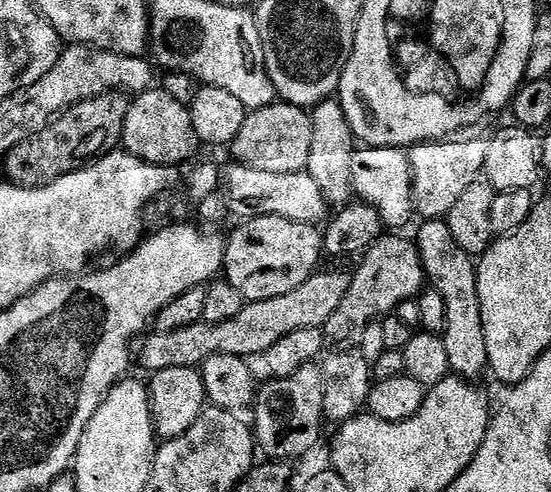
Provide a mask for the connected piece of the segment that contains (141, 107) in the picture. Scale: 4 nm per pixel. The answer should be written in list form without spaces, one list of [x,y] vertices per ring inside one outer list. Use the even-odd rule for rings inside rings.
[[[150,90],[132,97],[121,130],[120,147],[149,164],[181,166],[199,148],[191,114],[183,102],[163,90]]]

